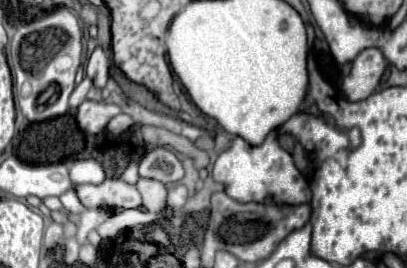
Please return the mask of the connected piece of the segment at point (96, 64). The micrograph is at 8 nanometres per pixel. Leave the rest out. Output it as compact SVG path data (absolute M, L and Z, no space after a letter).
M100 46L90 54L90 60L86 64L86 74L94 82L96 88L104 88L108 84L108 78L110 78L110 60L108 60L106 52Z

